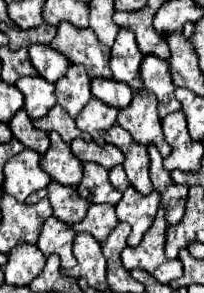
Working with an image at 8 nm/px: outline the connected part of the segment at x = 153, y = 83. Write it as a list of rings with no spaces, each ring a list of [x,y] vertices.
[[[146,56],[140,66],[142,76],[142,88],[152,92],[158,100],[158,116],[164,118],[166,114],[172,114],[180,110],[180,102],[174,98],[176,86],[170,78],[170,68],[166,60],[160,60],[156,56]]]

